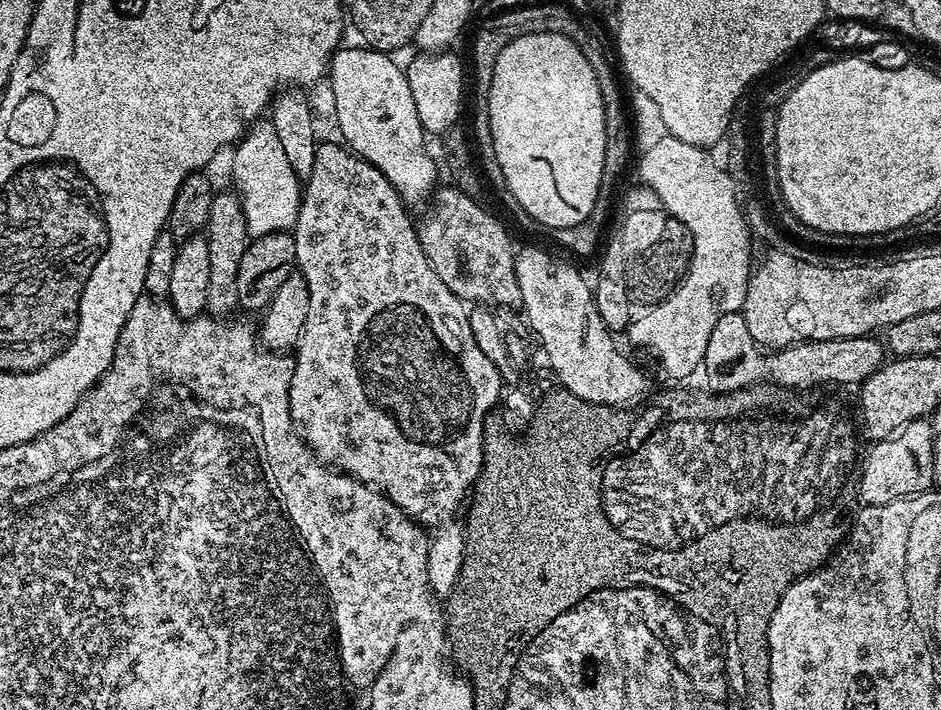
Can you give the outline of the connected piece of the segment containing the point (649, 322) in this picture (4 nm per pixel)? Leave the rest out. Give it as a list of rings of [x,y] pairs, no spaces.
[[[664,134],[661,140],[656,140],[644,152],[640,160],[639,183],[648,187],[656,195],[657,201],[677,220],[678,225],[693,235],[693,250],[688,268],[681,275],[679,283],[668,297],[661,299],[656,307],[641,311],[629,323],[626,337],[636,348],[649,348],[660,359],[660,364],[672,376],[688,376],[699,369],[706,354],[706,344],[710,332],[714,329],[717,317],[722,312],[720,296],[727,292],[743,293],[740,280],[747,283],[749,277],[744,273],[744,229],[747,222],[741,212],[741,201],[736,200],[737,189],[732,177],[723,167],[720,168],[708,157],[709,153],[688,142]]]

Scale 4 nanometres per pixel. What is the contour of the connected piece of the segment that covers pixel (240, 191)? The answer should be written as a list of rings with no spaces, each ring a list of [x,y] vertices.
[[[261,118],[248,125],[235,145],[232,156],[232,180],[236,183],[235,195],[240,198],[244,210],[249,237],[265,236],[271,232],[287,232],[295,229],[302,180],[290,166],[278,134],[274,134],[271,119]]]

